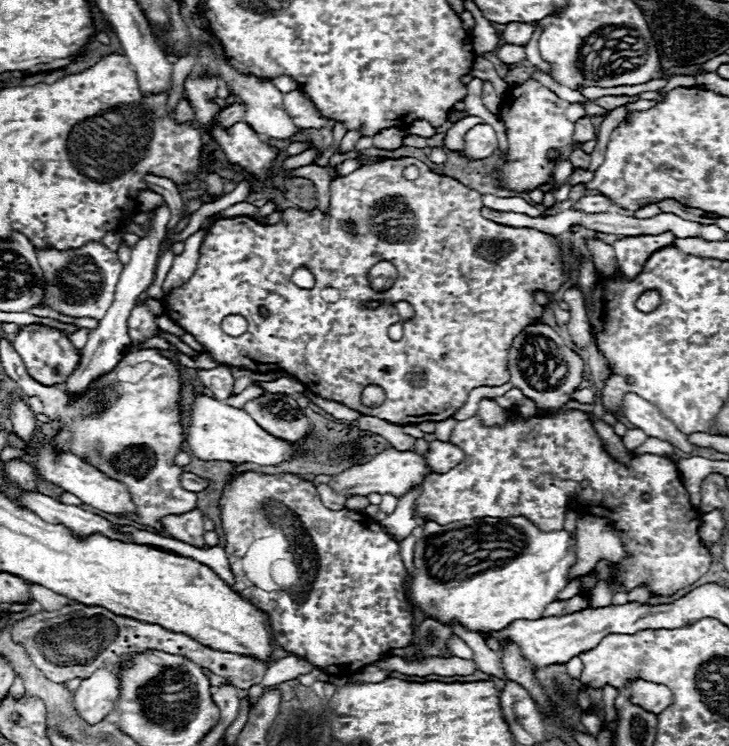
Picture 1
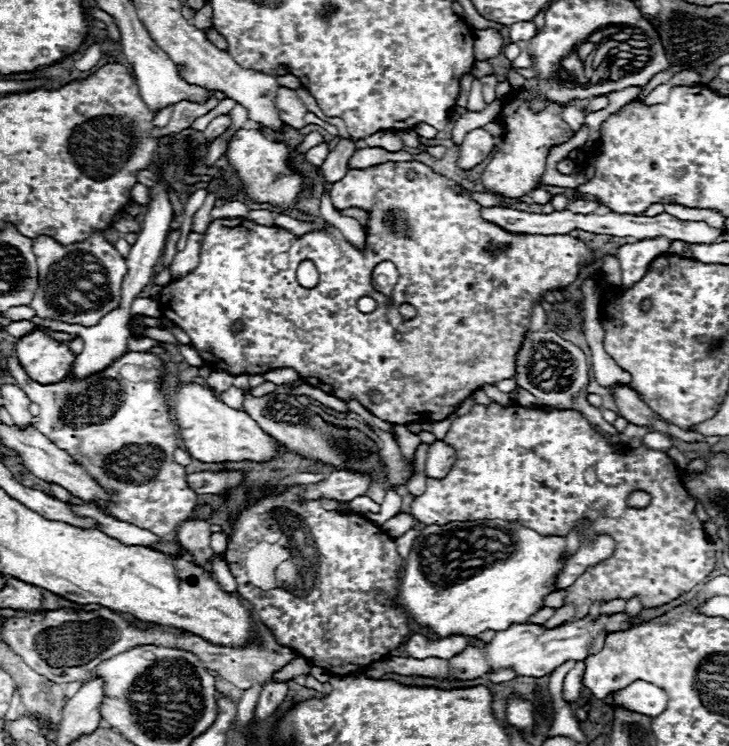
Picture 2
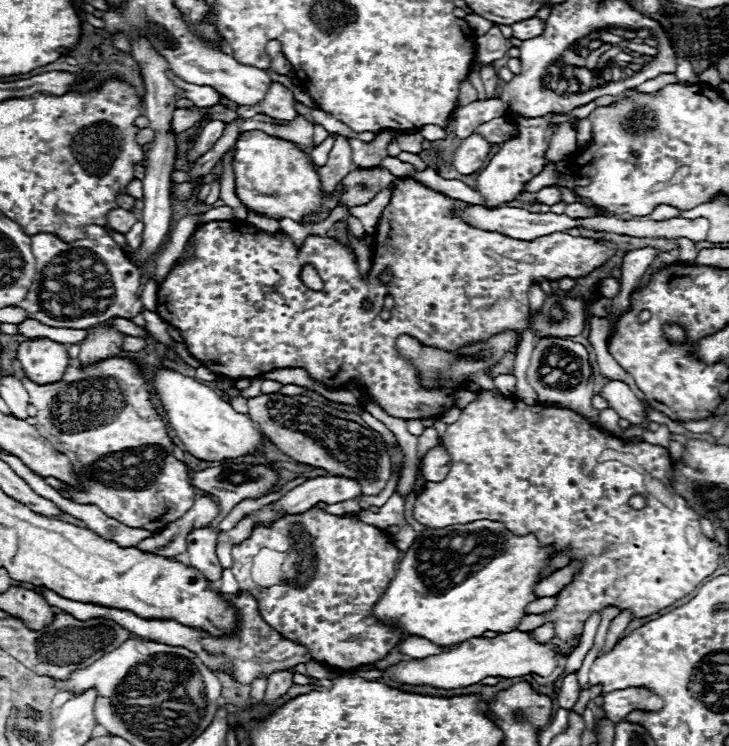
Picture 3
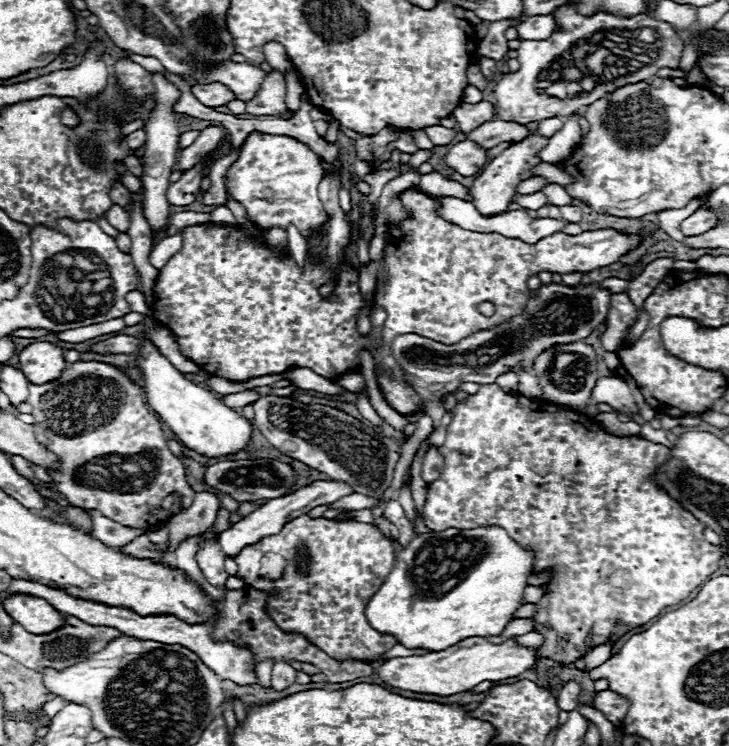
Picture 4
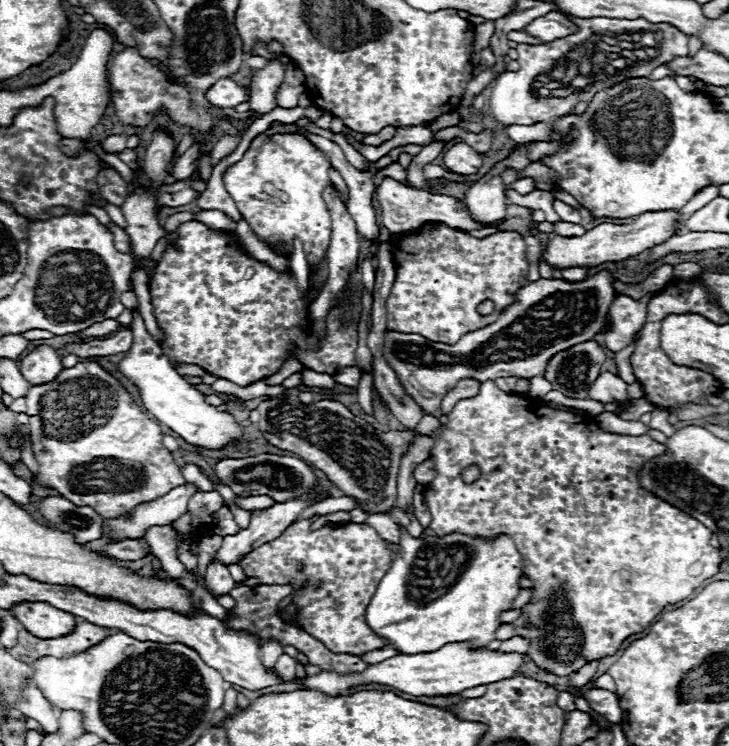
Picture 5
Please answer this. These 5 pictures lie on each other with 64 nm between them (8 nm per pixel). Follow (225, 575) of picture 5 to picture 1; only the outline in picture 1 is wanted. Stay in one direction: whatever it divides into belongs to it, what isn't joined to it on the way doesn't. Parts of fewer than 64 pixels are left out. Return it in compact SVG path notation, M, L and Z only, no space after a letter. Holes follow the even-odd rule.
M194 508L188 514L182 516L172 516L164 518L164 528L166 532L186 544L192 544L196 548L208 548L204 542L204 520L202 520L202 510Z

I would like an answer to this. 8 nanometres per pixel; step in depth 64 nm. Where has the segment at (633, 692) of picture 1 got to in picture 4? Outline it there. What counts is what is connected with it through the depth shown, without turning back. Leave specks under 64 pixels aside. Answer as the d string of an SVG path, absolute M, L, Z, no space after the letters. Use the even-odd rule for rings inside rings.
M612 690L596 692L592 698L592 706L600 710L614 726L620 726L624 720L624 714L628 710L628 700L620 698L620 694L612 694Z

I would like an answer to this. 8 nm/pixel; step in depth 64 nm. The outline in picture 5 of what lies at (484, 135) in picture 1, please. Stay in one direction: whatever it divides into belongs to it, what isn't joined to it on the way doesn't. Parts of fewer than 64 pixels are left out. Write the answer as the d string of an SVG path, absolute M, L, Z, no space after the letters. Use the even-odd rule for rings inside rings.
M456 144L456 146L452 146L452 148L444 154L444 166L446 166L450 172L470 176L470 174L476 174L478 168L482 166L482 156L476 154L476 152L474 152L470 146L466 146L466 144Z

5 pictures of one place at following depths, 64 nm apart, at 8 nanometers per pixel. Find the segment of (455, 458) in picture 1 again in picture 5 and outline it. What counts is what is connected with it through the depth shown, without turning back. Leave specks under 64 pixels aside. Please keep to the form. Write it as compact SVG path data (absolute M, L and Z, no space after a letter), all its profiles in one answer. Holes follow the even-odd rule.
M426 460L426 462L422 462L422 464L418 464L414 468L414 480L416 480L416 484L426 486L428 482L432 482L434 476L436 476L436 472L432 470L432 460Z

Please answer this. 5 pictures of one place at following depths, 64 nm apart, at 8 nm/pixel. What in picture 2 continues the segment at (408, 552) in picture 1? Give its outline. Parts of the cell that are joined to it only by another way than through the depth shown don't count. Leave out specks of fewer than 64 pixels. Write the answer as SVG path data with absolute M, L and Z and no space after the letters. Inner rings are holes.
M408 530L406 534L402 534L400 538L396 538L396 544L398 544L398 552L400 552L400 556L406 560L406 556L408 556L408 552L410 552L410 548L412 548L412 542L416 540L416 536L418 536L418 530Z

